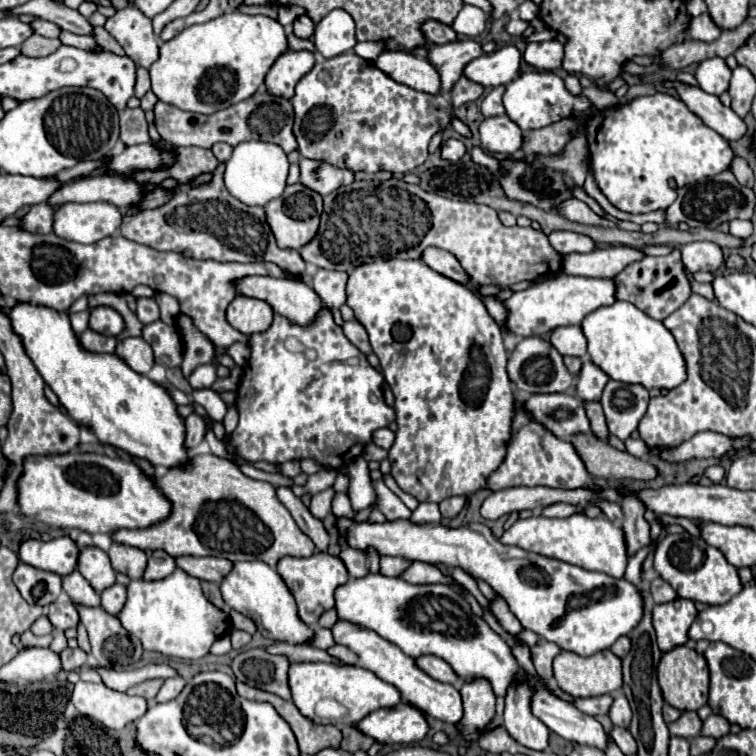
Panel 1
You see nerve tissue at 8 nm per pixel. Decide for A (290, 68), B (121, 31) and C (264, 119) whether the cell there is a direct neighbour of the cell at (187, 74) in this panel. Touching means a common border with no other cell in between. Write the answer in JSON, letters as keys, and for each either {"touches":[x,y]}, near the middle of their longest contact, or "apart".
{"A":{"touches":[273,64]},"B":{"touches":[158,56]},"C":{"touches":[214,111]}}

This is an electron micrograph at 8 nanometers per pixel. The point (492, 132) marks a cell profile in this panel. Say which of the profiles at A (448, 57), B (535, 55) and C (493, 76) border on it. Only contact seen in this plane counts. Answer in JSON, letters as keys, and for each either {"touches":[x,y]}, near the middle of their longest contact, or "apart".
{"A":"apart","B":"apart","C":"apart"}

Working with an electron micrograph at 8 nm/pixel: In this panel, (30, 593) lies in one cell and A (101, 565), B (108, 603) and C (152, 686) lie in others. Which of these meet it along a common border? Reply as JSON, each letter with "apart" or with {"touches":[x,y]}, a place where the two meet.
{"A":"apart","B":"apart","C":"apart"}

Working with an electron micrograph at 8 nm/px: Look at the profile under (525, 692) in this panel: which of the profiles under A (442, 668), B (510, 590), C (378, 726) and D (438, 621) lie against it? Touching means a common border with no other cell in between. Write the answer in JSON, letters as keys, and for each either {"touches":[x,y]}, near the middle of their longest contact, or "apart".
{"A":"apart","B":"apart","C":"apart","D":{"touches":[513,680]}}

